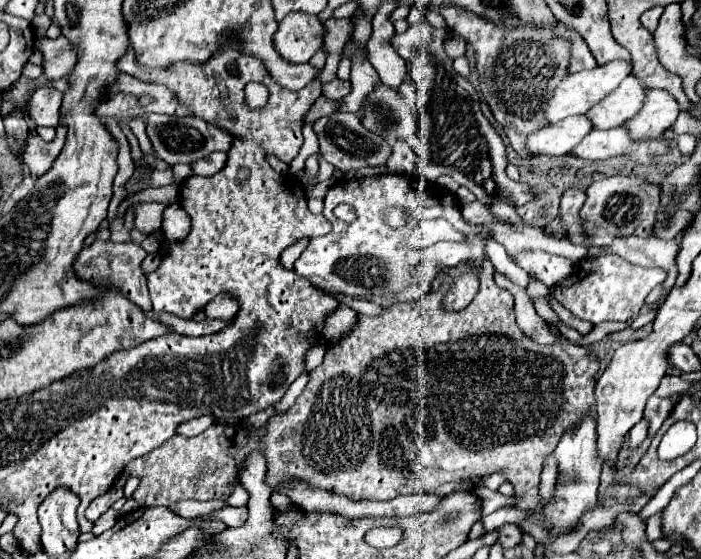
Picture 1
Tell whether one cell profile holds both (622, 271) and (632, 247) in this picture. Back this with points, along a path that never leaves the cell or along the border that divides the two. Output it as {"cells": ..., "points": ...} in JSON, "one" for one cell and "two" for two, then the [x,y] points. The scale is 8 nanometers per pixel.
{"cells":"two","points":[[611,253],[635,266],[664,270],[664,273],[667,273],[667,277],[662,285]]}

